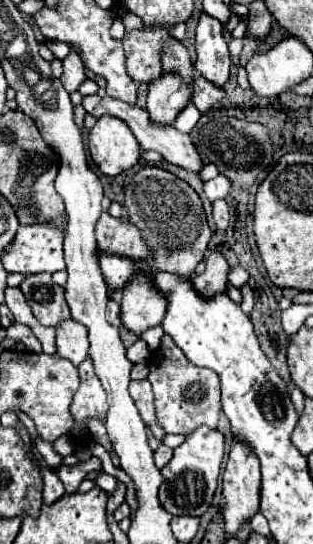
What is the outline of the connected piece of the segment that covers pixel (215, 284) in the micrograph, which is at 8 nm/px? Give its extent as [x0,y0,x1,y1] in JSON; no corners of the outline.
[194,252,228,296]

